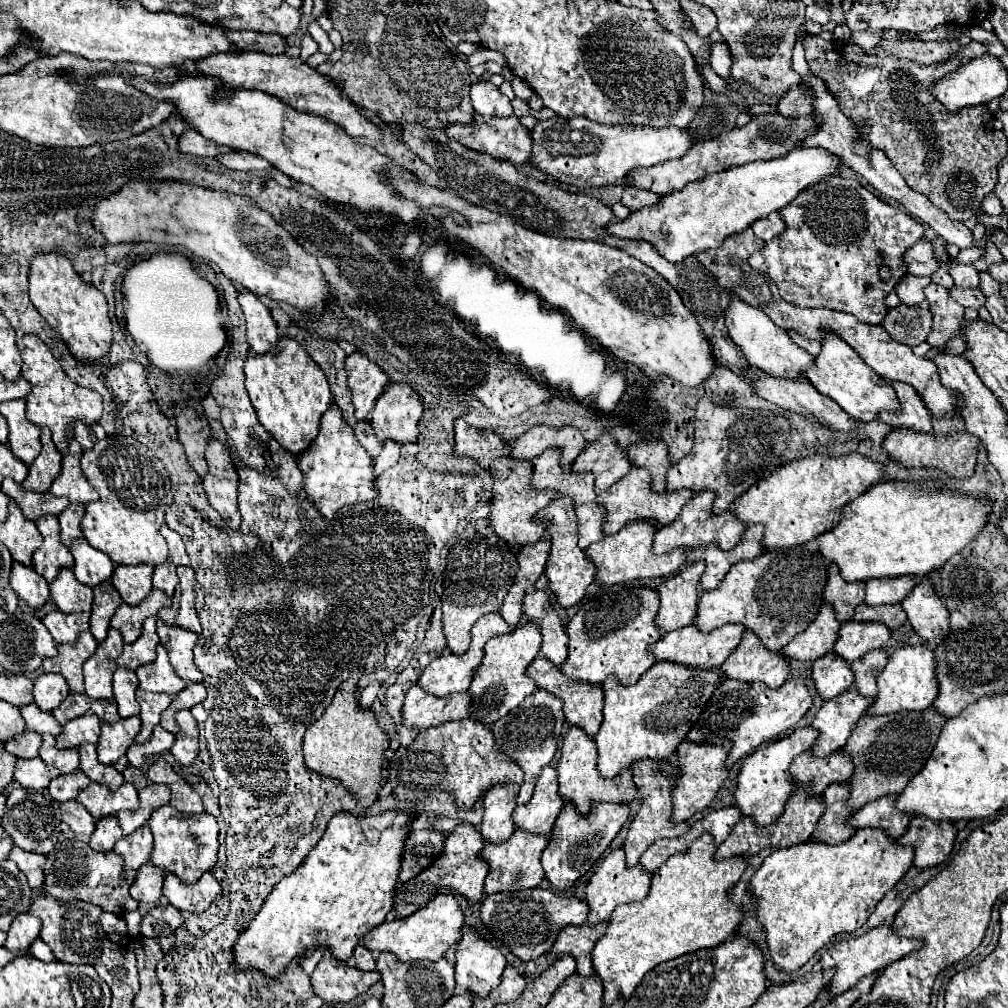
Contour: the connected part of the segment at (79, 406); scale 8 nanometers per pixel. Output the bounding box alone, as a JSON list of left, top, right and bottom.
[17,335,103,455]

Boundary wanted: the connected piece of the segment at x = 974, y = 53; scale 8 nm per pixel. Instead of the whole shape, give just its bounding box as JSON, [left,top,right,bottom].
[961,41,989,57]

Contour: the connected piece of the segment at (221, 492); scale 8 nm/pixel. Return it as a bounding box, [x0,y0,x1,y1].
[203,437,241,529]

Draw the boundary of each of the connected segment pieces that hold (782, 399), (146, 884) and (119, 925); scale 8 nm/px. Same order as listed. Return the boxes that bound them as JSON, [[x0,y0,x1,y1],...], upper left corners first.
[[753,375,855,431],[129,863,165,903],[101,913,129,935]]

